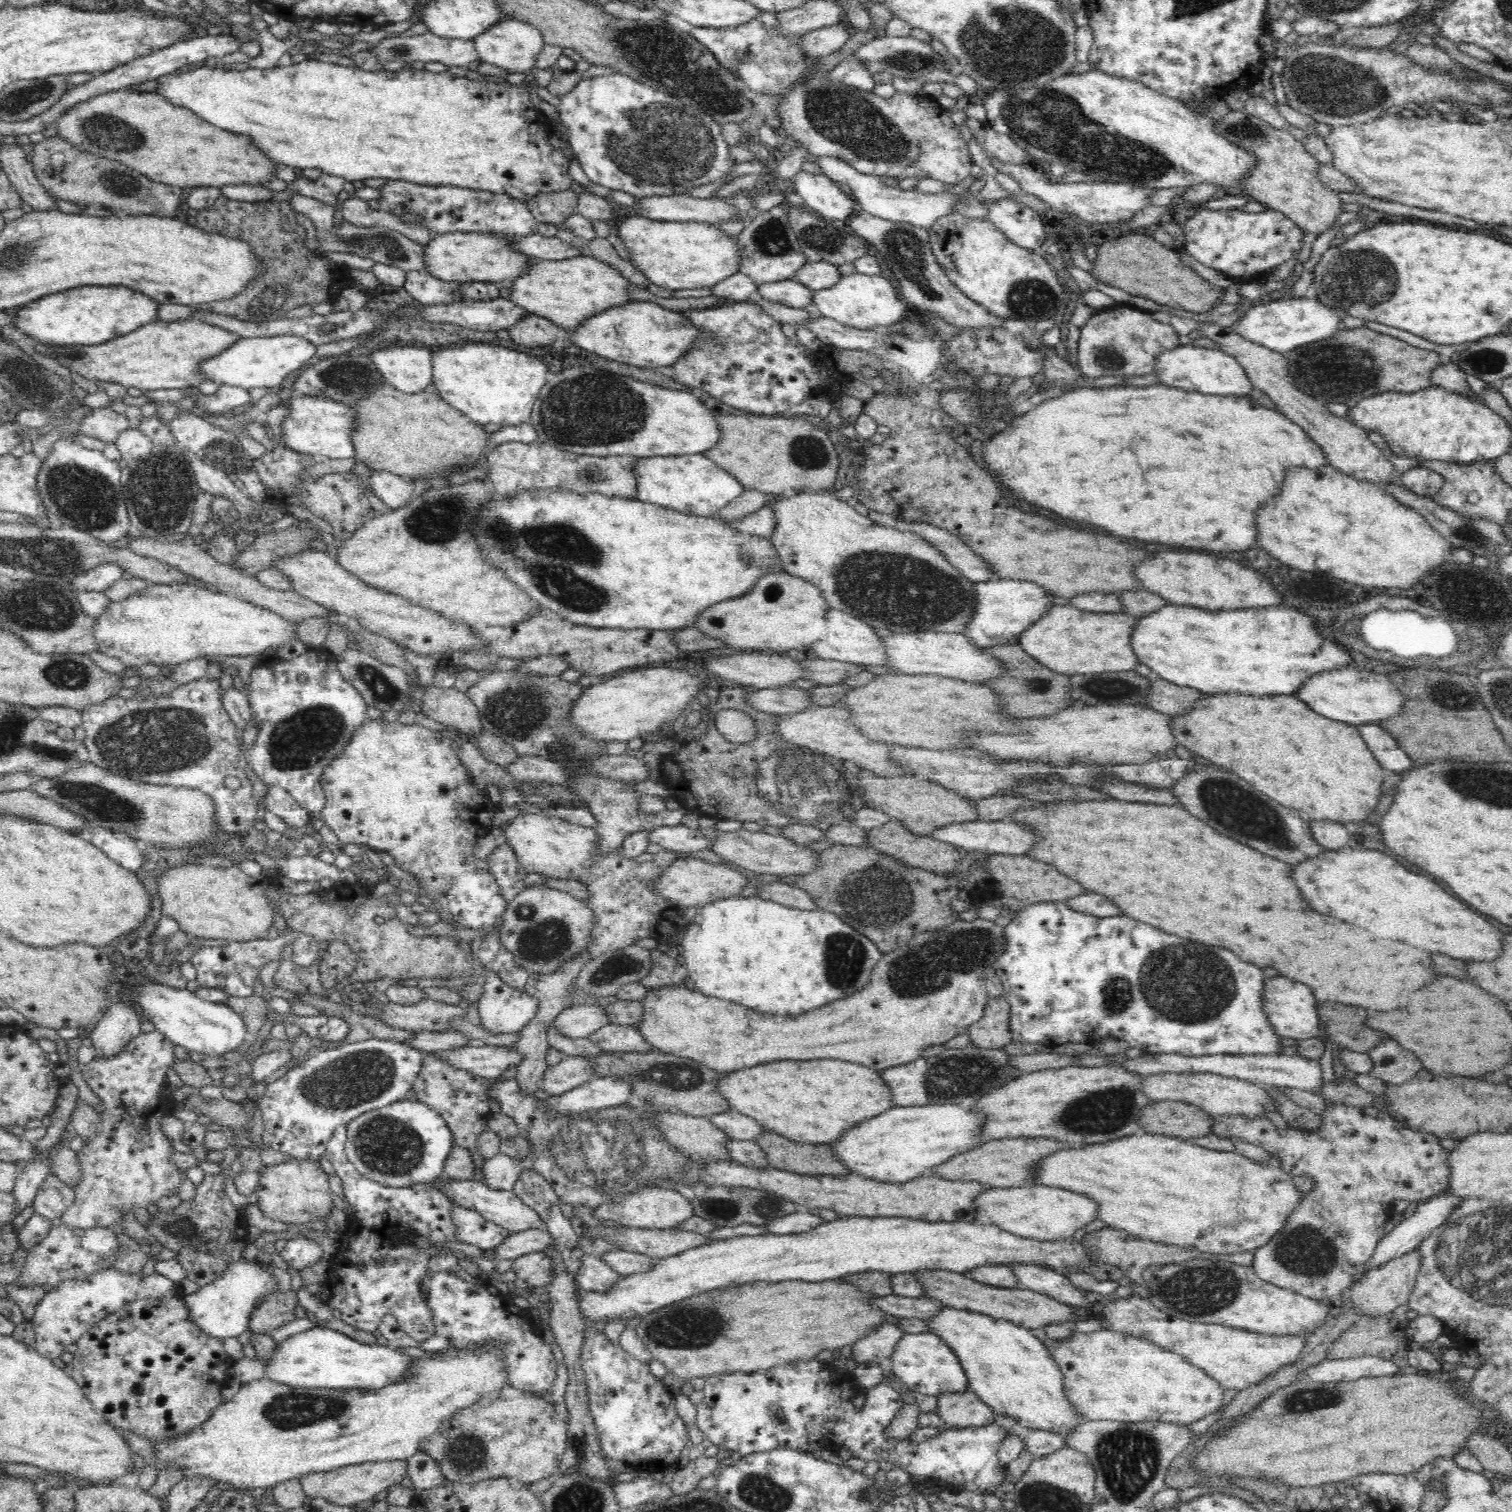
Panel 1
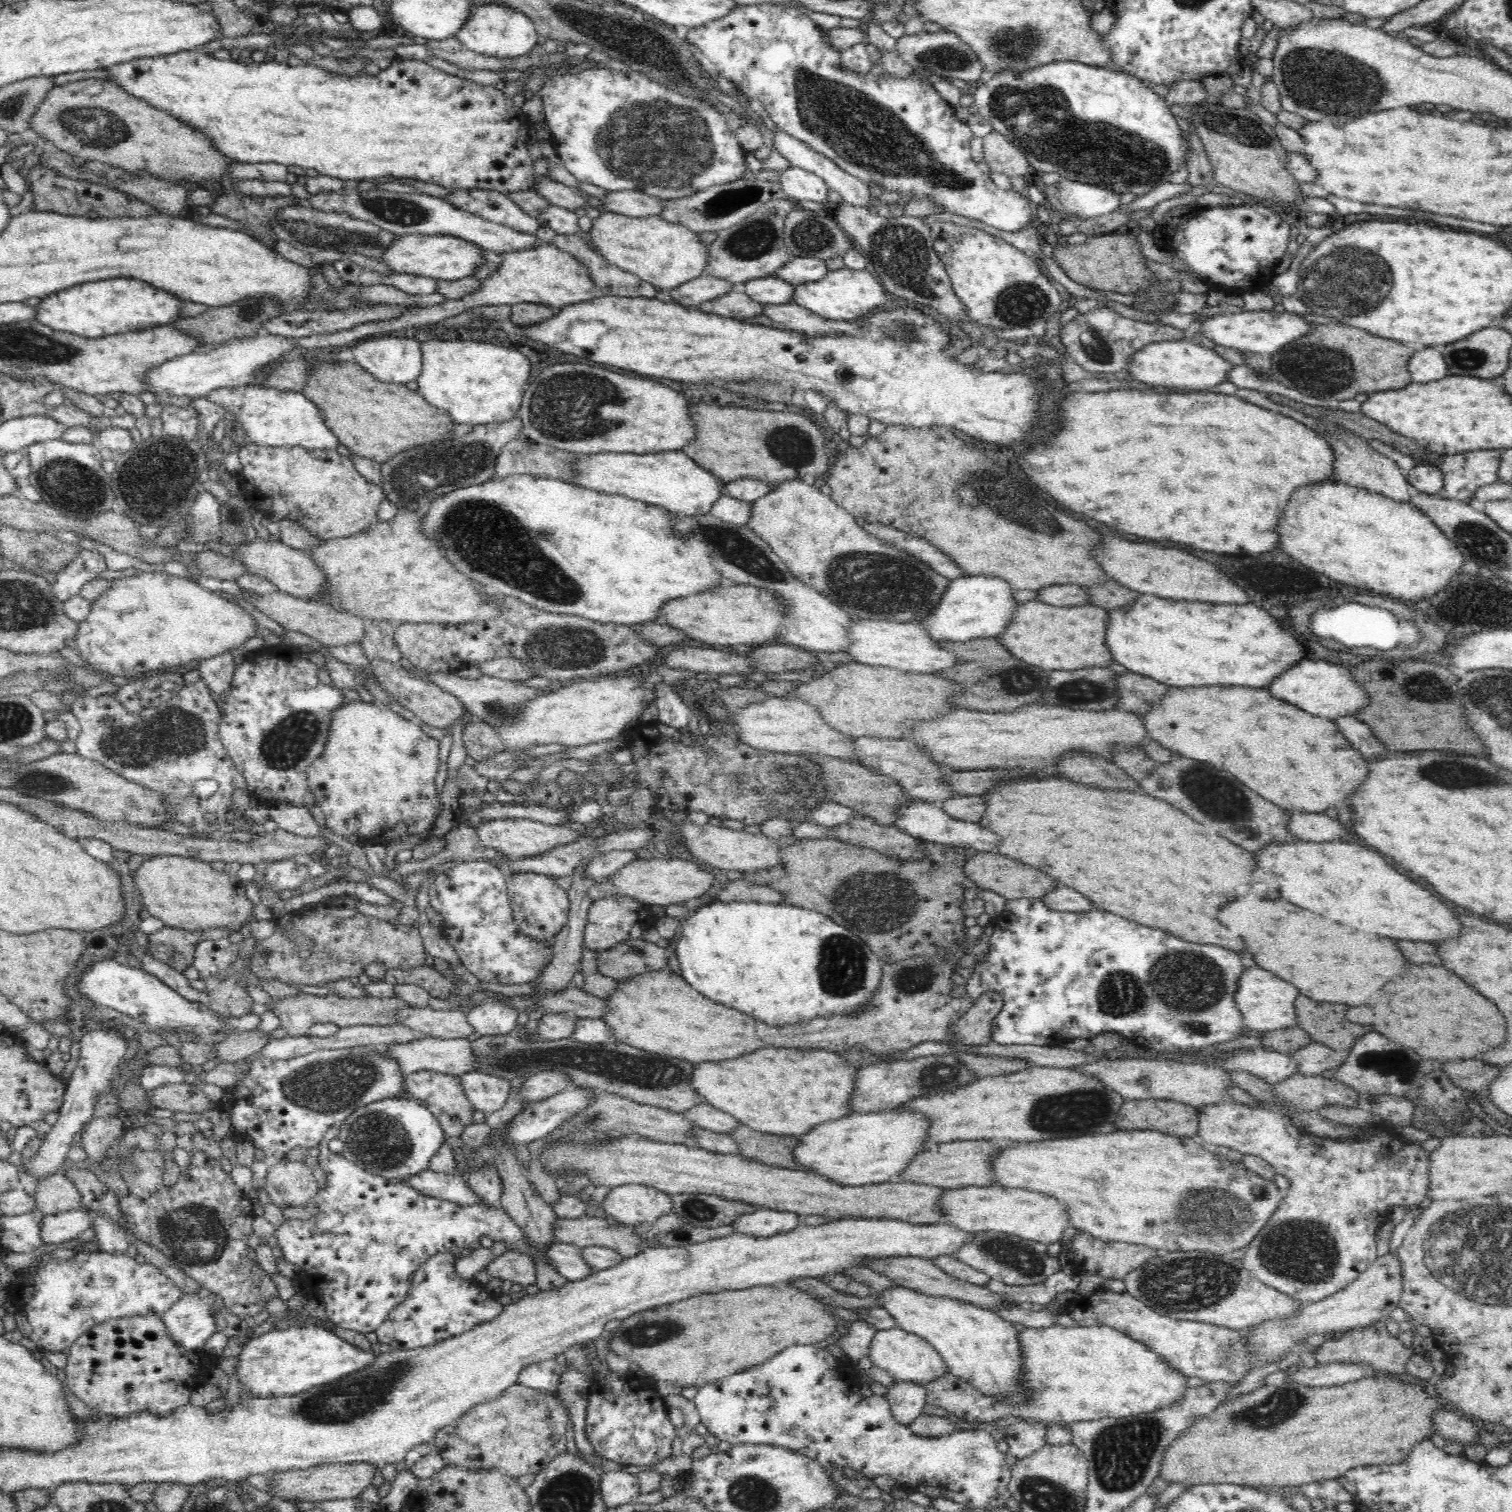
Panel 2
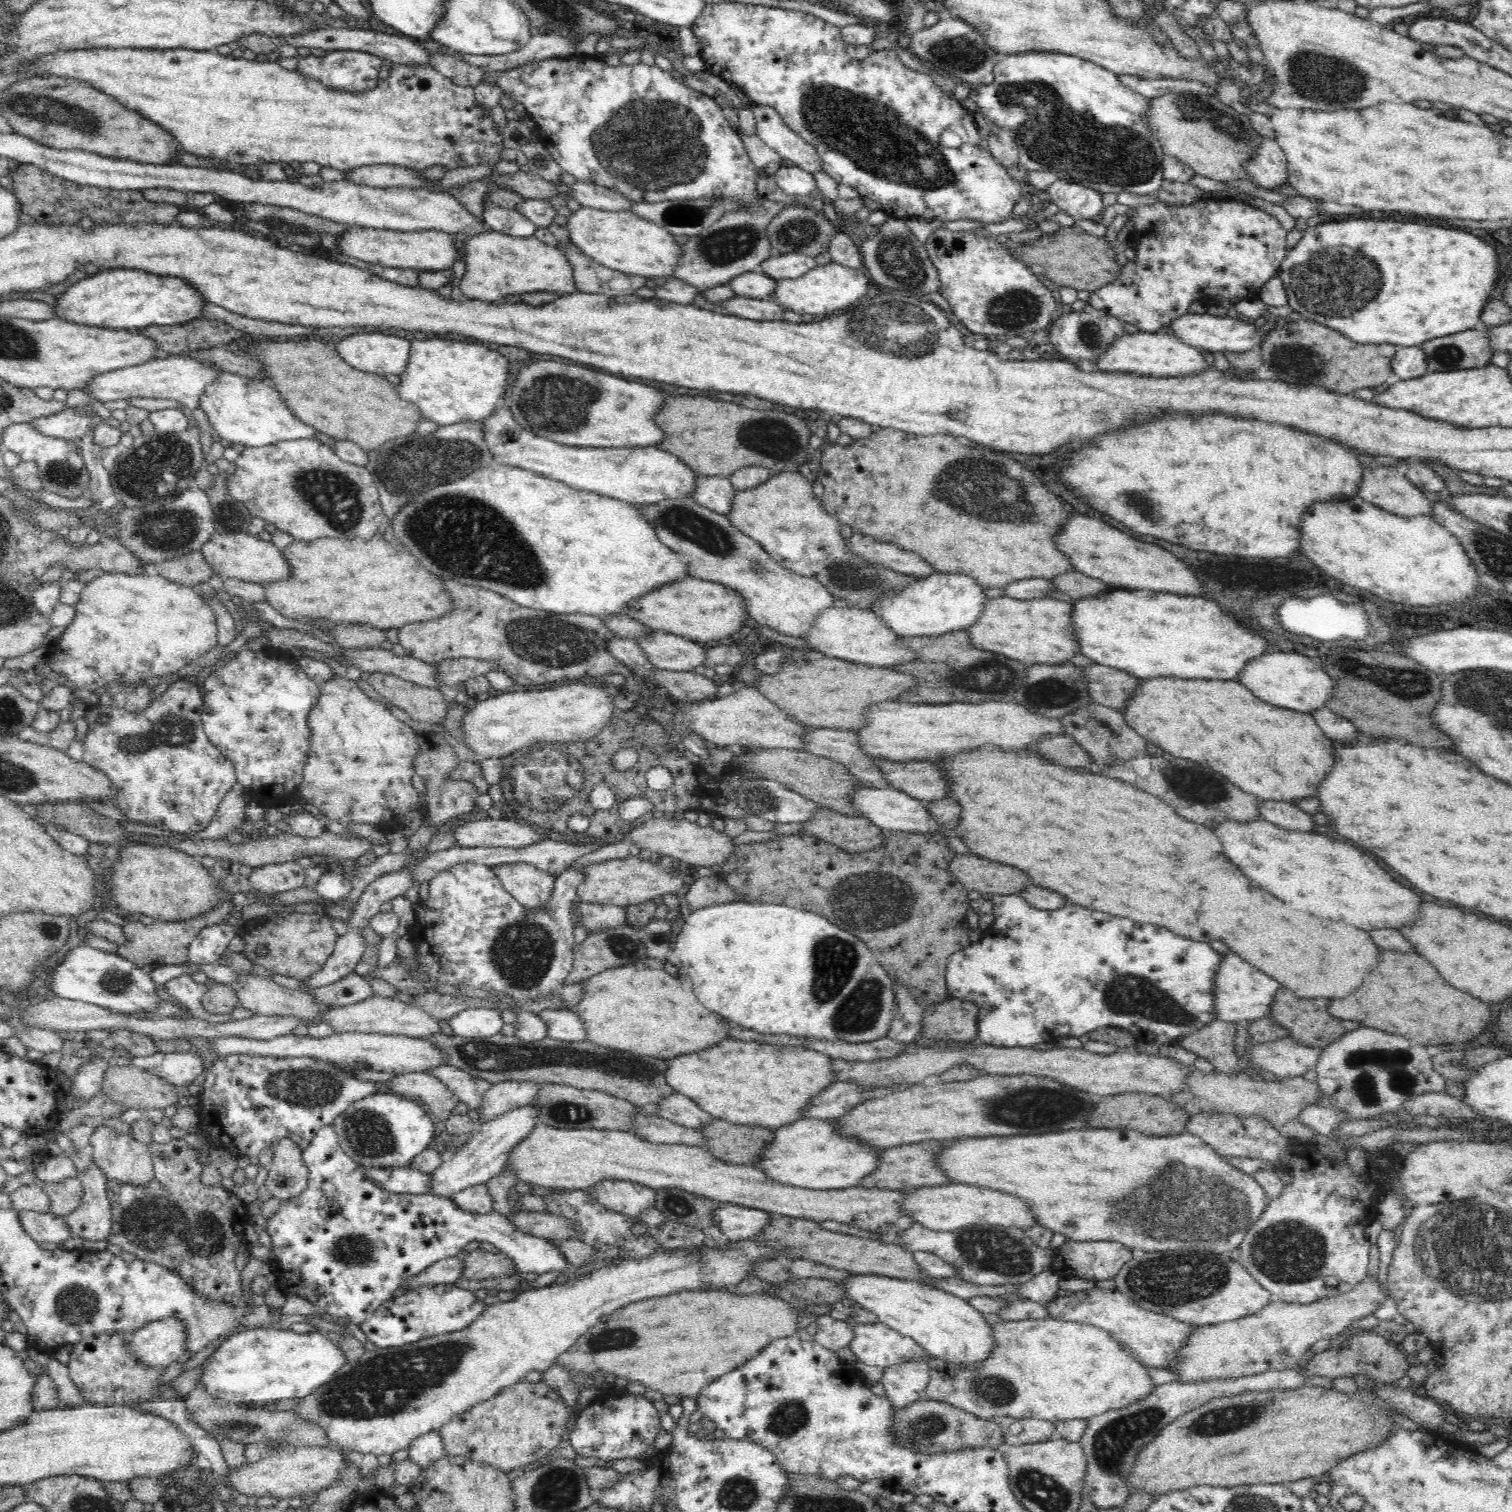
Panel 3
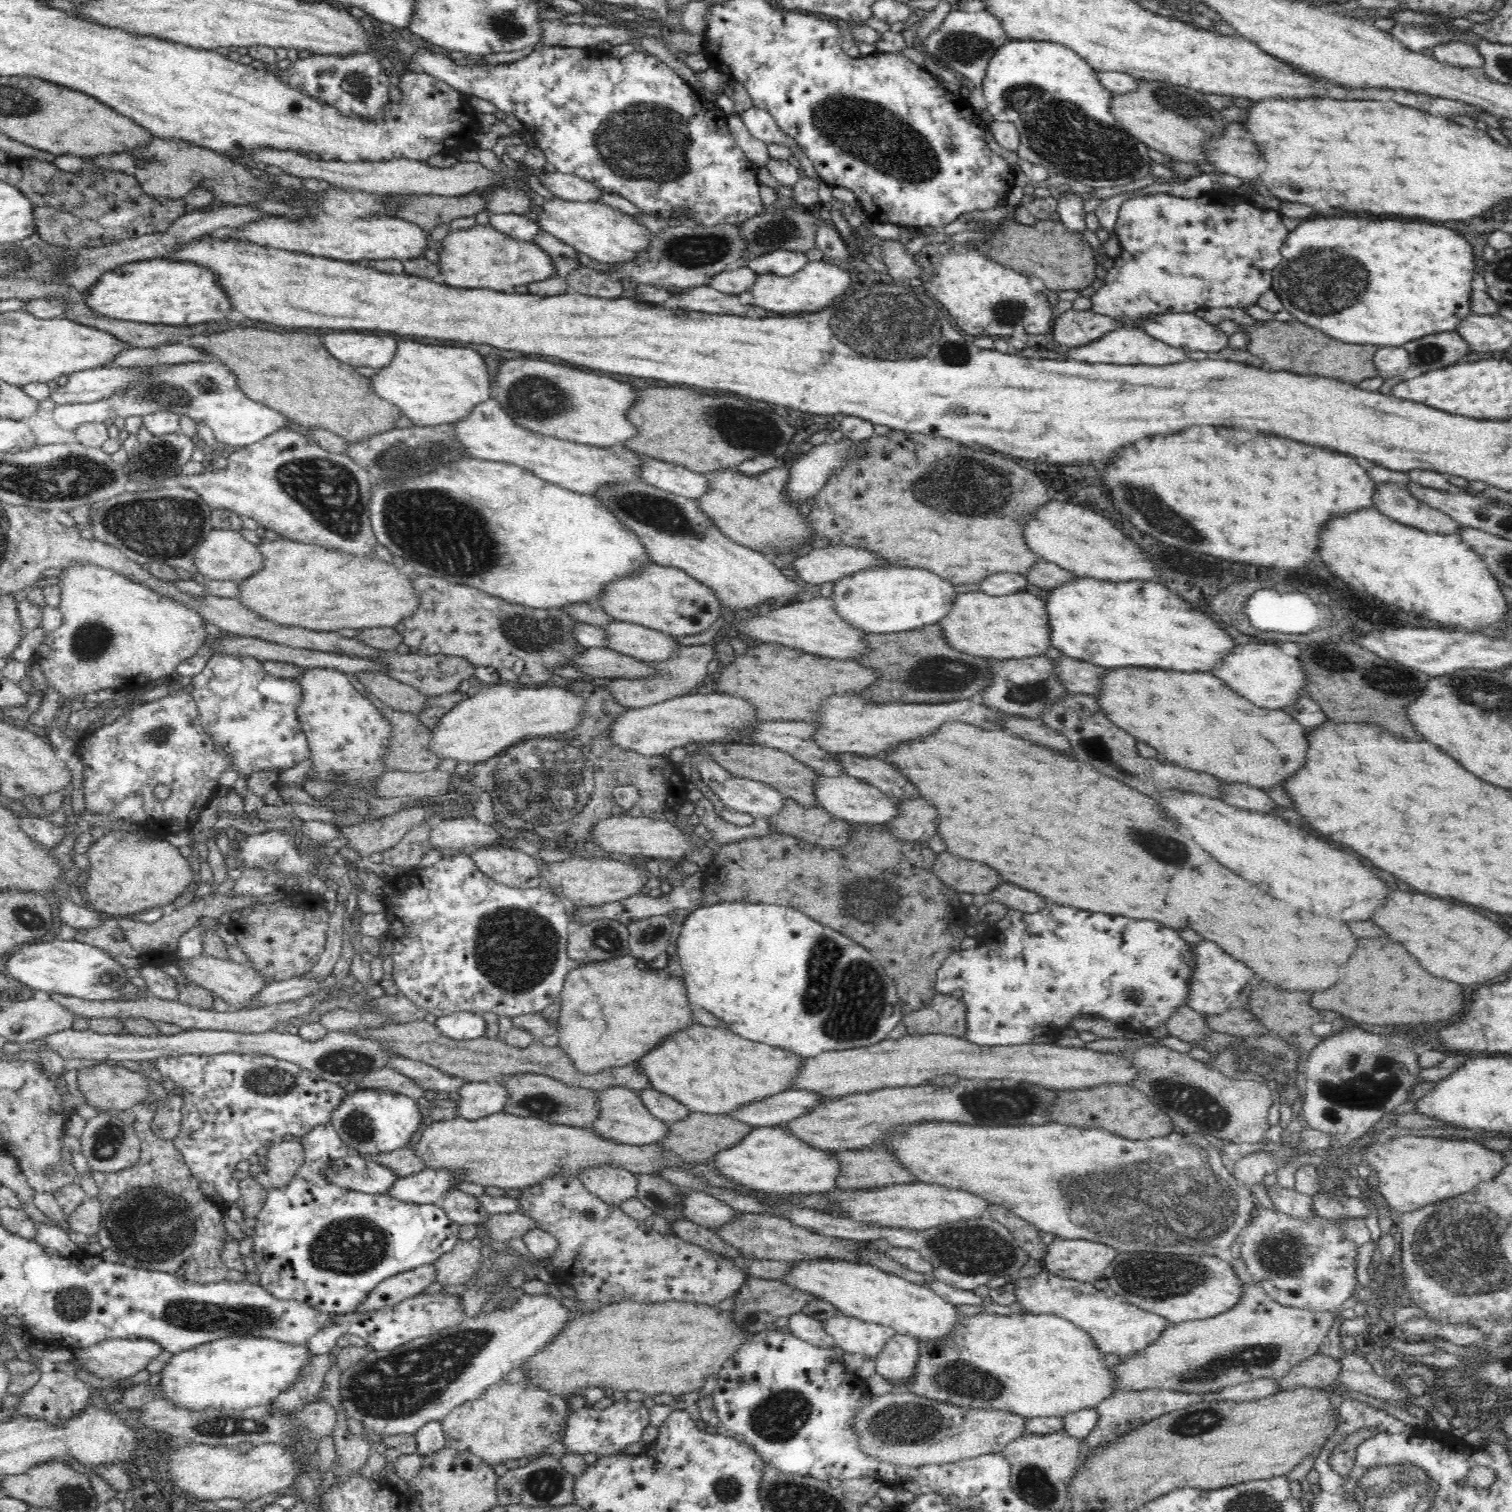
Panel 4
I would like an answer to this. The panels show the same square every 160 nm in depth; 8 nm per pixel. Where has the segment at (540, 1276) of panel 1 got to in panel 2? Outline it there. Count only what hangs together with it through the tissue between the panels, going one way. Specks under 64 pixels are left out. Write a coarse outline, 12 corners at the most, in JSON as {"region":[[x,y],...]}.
{"region":[[520,1250],[487,1266],[491,1278],[537,1284],[534,1257]]}

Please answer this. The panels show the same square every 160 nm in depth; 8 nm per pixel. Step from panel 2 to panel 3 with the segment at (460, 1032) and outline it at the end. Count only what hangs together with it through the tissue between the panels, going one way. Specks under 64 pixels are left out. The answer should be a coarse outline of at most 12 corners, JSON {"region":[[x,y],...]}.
{"region":[[376,994],[337,1007],[320,1021],[336,1033],[421,1039],[448,1019]]}

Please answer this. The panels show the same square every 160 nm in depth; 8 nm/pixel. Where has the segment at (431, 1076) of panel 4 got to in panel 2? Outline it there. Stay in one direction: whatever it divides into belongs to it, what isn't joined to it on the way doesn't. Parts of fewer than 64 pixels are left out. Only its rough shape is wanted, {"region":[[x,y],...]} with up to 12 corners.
{"region":[[460,1074],[472,1105],[486,1115],[508,1100],[511,1080]]}

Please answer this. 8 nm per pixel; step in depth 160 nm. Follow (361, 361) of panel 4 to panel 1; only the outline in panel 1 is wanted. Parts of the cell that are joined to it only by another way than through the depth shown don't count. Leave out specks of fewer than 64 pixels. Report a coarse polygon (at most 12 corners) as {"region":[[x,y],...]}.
{"region":[[377,347],[371,354],[390,386],[417,394],[433,384],[432,352]]}

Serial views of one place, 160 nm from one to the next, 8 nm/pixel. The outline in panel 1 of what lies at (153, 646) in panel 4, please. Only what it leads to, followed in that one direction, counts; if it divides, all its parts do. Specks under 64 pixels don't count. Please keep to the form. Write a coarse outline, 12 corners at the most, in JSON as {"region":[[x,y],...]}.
{"region":[[155,584],[97,617],[126,667],[258,656],[298,621],[190,584]]}

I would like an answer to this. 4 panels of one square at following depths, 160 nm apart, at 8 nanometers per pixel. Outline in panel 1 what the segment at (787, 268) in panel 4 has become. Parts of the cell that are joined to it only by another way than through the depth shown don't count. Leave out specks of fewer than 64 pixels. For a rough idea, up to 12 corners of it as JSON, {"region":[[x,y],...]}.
{"region":[[806,262],[794,280],[816,290],[842,278],[837,265]]}

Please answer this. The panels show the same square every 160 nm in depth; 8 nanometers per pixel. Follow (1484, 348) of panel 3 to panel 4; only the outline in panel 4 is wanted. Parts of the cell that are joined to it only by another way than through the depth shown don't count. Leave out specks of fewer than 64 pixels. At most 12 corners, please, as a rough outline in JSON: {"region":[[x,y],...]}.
{"region":[[1460,331],[1412,340],[1418,373],[1462,363],[1473,351]]}

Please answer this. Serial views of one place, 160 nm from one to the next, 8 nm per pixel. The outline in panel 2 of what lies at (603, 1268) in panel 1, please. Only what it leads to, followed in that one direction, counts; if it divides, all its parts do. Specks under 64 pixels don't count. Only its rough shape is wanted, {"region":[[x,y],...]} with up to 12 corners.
{"region":[[557,1241],[544,1253],[572,1282],[597,1272],[576,1245]]}

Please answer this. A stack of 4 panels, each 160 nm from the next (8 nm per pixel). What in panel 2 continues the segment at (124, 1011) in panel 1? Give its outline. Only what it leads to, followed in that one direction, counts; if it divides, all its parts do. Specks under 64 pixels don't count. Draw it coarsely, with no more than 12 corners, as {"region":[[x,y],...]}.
{"region":[[124,1028],[88,1030],[59,1117],[24,1166],[62,1172],[126,1054]]}

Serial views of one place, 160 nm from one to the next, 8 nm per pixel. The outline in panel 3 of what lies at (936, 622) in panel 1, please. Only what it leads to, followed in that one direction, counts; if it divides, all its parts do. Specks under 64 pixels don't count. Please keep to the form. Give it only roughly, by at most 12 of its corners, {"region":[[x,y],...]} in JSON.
{"region":[[800,472],[727,518],[785,569],[870,611],[919,576],[854,553]]}

